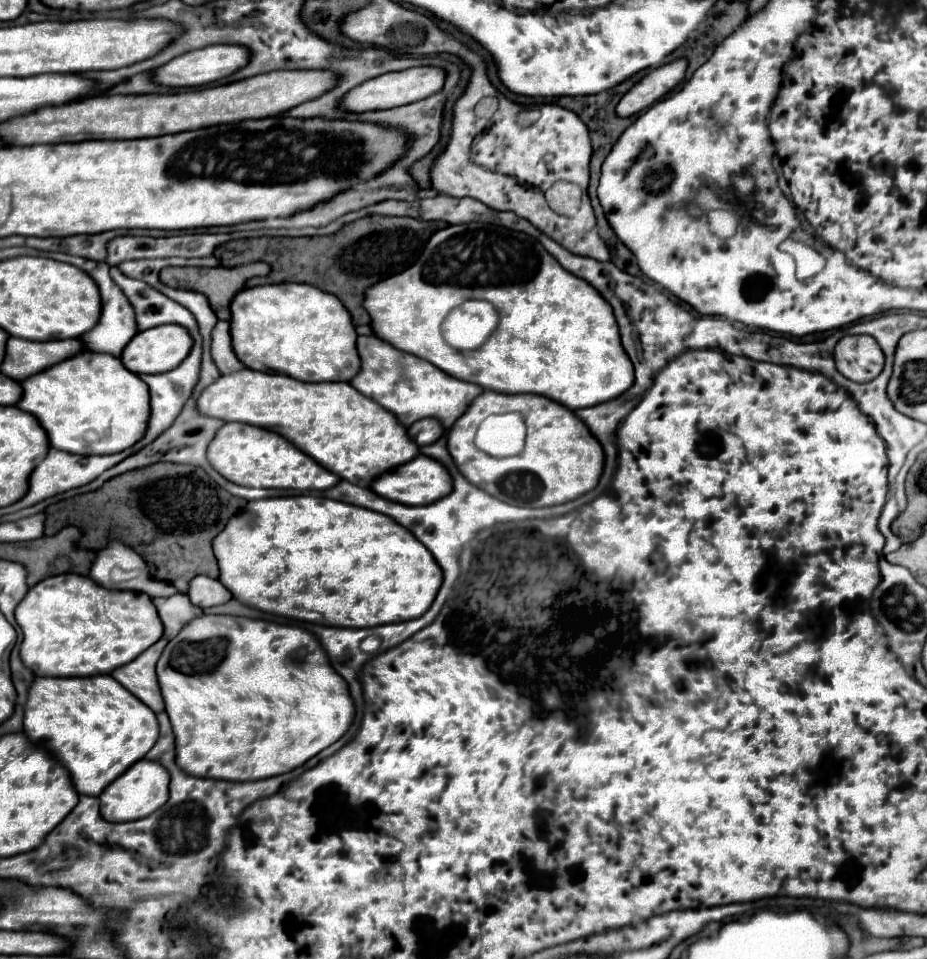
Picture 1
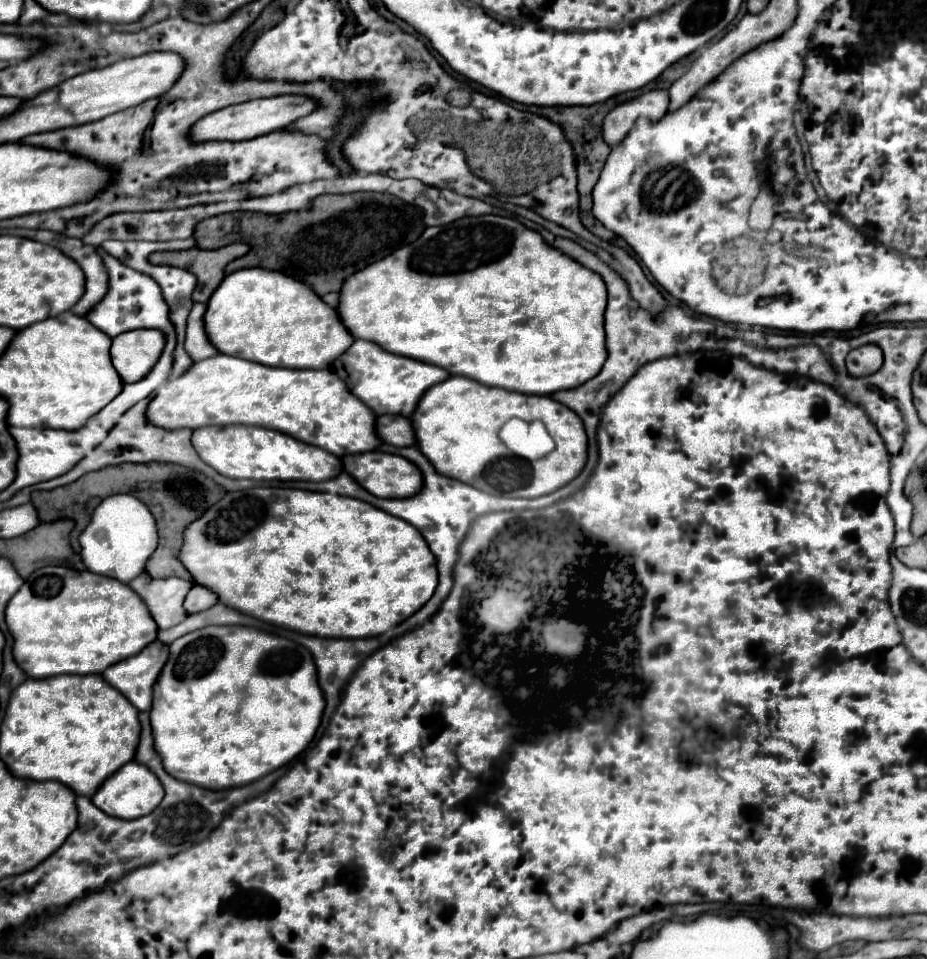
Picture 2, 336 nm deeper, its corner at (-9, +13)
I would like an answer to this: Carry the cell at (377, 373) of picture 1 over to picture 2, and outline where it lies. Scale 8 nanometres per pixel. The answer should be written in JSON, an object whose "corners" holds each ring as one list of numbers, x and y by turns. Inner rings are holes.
{"corners":[[355,340,353,346,333,362,333,372,337,372,337,376,347,384,349,392,369,406,373,414,399,414,405,418,413,414,413,408,417,406,417,400,423,396,425,388,431,388,449,376,449,372,439,366,395,356,367,340]]}

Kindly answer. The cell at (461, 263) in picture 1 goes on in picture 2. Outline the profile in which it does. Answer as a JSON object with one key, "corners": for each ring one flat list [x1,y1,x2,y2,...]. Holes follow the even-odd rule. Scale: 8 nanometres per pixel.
{"corners":[[477,216,477,218,461,218,459,222,453,222,449,226,425,228,425,232,415,242,405,244,397,248,393,254,385,256,383,260,373,262,367,268,347,276,339,290,339,304,335,310,341,316,341,322,345,324,345,328,349,328,353,338,373,340,375,344,381,344,381,348,389,352,403,354,403,356,409,356,413,360,421,360,433,366,441,366,449,370,453,376,469,376,471,380,477,380,479,384,485,384,485,386,497,386,497,388,523,392,523,394,553,394,557,390,577,388,585,384,589,378,597,376,597,372,601,370,605,362,605,328,603,328,605,304,607,304,607,292,605,292,605,284,601,276,581,268,581,264,577,264,569,256,549,248,537,232,525,228,515,218]]}

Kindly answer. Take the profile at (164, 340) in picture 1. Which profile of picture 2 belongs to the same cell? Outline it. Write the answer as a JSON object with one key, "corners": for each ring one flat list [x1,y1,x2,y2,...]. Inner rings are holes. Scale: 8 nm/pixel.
{"corners":[[131,330,113,338,111,360,123,384,137,382,161,356,165,336,159,330]]}

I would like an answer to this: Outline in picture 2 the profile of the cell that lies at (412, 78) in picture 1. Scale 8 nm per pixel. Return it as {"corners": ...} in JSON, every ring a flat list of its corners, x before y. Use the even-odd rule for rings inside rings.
{"corners":[[275,96,275,98,249,100,243,104,227,106,209,116,203,116,189,130,189,140,199,140,199,142,201,140,251,140,251,138,285,128,293,120,307,116,313,108,315,108,315,102,309,98,303,98,303,96]]}

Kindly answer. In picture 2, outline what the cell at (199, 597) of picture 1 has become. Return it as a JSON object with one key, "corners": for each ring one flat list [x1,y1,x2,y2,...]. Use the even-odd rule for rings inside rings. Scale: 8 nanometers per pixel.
{"corners":[[193,586,183,602,183,608,187,614,197,614,197,612,209,610,213,604,217,604,217,596,213,596,211,590,201,588,201,586]]}

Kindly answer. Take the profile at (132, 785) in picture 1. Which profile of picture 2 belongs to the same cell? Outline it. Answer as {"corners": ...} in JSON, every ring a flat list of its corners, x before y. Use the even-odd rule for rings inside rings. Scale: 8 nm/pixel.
{"corners":[[131,760,129,764,119,768,113,776,109,776,109,780,105,780,105,784,101,784,101,788,97,790,97,794,91,800,99,810,103,810,109,816,133,820,133,818,141,818,141,816,153,812,153,808,163,800,163,786,147,766,141,766,139,762]]}

